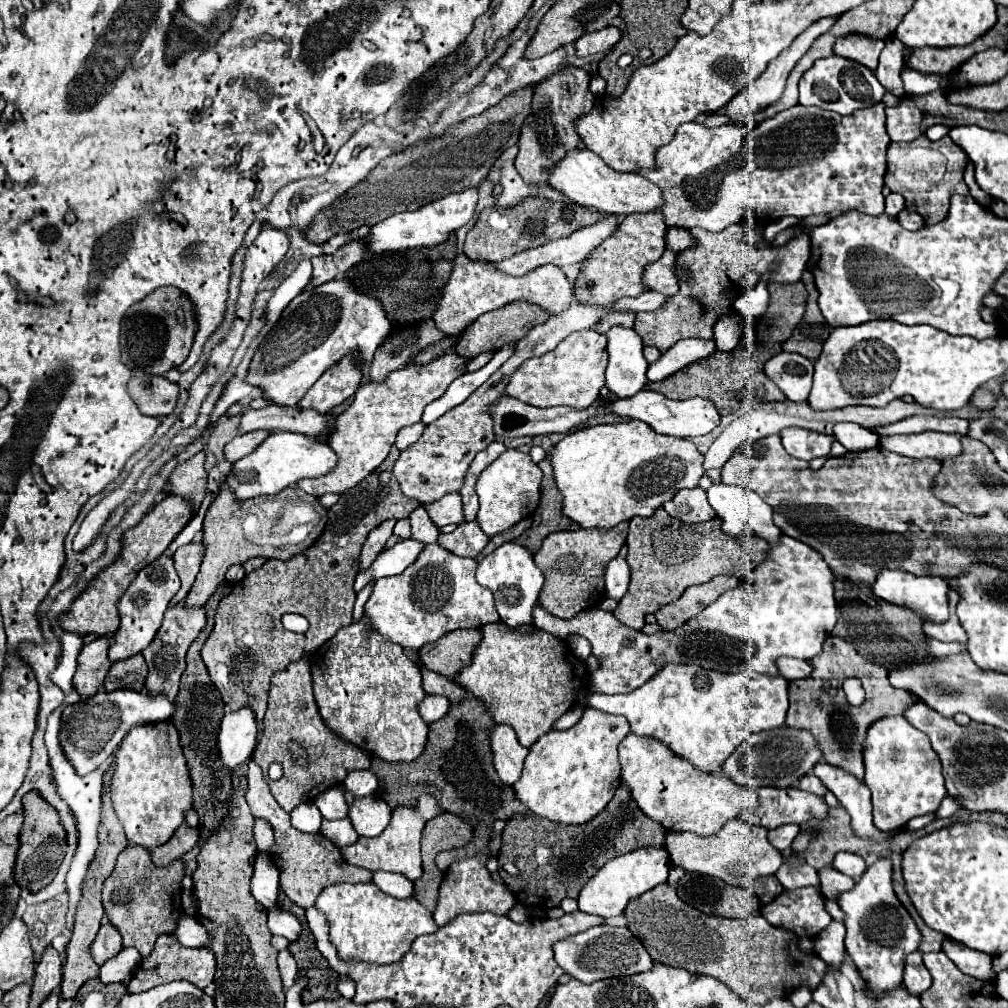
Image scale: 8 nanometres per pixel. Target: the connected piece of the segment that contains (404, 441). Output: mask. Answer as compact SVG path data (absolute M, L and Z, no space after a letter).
M419 423L419 425L411 425L411 427L405 427L405 429L401 429L399 431L399 435L397 435L397 441L395 441L395 447L397 449L407 449L409 445L413 445L417 439L419 439L419 435L421 435L421 431L425 429L425 425L423 423Z

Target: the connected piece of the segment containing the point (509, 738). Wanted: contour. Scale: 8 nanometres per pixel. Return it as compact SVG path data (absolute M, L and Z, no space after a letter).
M499 725L491 733L491 745L493 745L493 763L495 769L501 777L501 781L513 785L517 777L521 777L523 771L523 761L529 753L523 745L519 745L513 727L509 725Z

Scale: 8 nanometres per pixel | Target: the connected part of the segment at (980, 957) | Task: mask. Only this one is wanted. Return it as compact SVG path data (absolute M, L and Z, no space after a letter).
M949 937L943 939L943 953L957 965L957 969L965 975L971 975L975 979L981 981L993 981L995 973L993 973L993 957L971 949L963 943L957 943Z

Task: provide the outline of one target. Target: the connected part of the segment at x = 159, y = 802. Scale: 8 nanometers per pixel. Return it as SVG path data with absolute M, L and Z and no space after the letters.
M159 721L153 725L141 725L141 729L131 729L115 753L113 775L109 781L111 805L113 811L123 825L125 837L133 845L141 845L145 849L155 849L169 841L169 837L185 823L185 813L193 809L193 785L189 779L187 761L181 749L179 731L171 721Z

